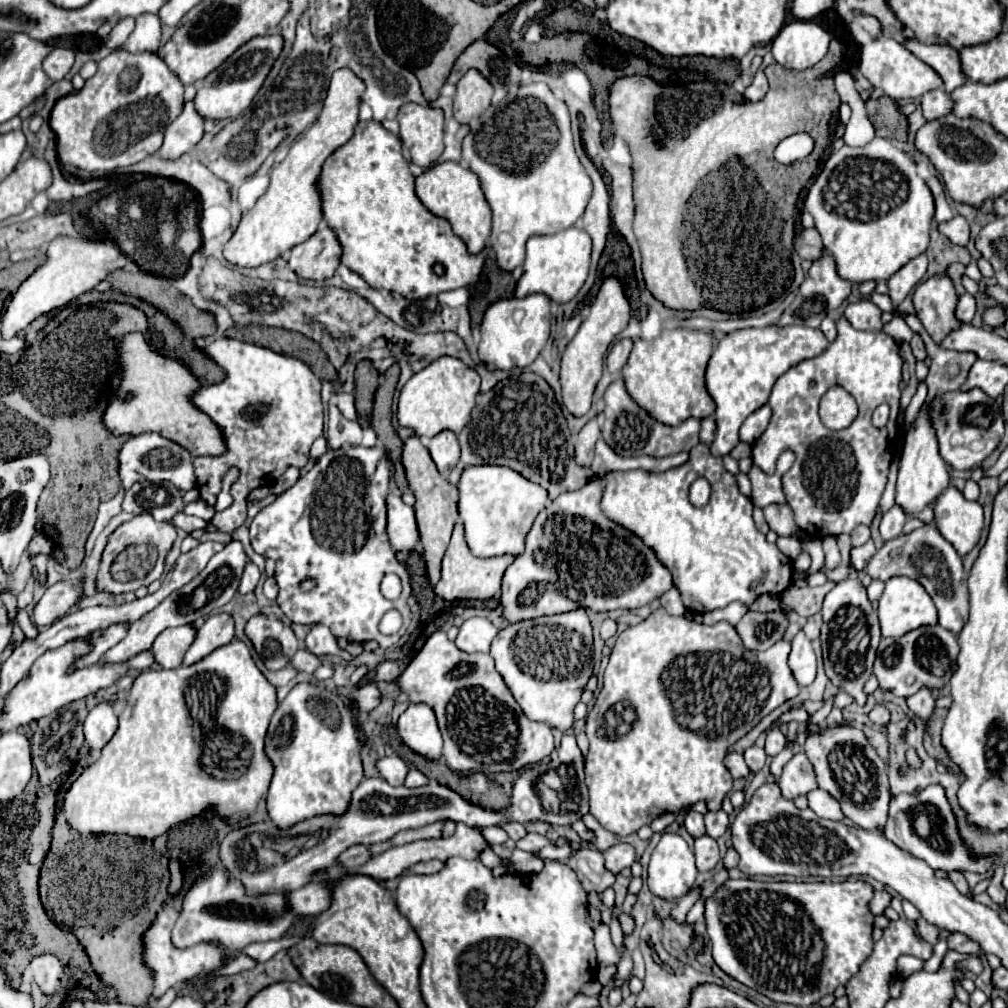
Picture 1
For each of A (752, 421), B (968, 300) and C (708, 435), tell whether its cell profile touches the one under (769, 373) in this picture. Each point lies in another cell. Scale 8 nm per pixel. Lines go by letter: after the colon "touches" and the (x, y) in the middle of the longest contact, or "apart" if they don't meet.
A: touches (747, 417)
B: apart
C: touches (716, 429)

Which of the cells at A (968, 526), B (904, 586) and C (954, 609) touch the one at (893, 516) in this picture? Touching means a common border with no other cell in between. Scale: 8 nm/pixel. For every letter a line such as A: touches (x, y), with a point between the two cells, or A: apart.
A: apart
B: apart
C: touches (893, 538)

